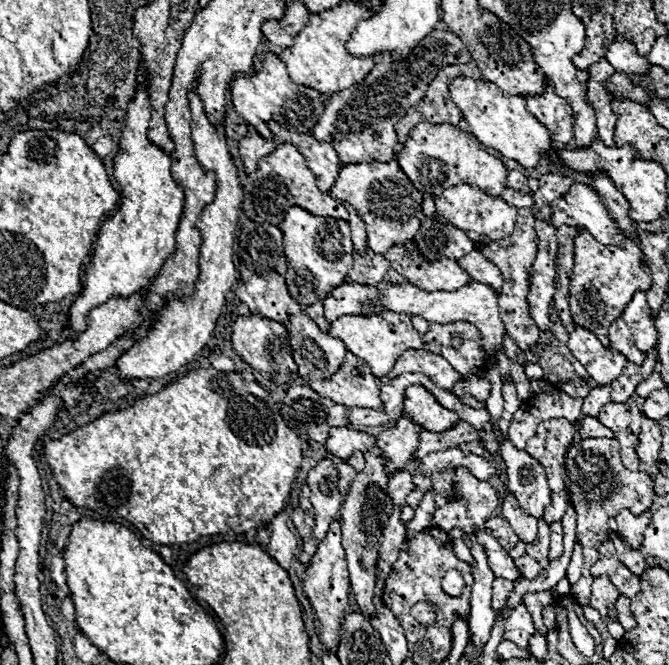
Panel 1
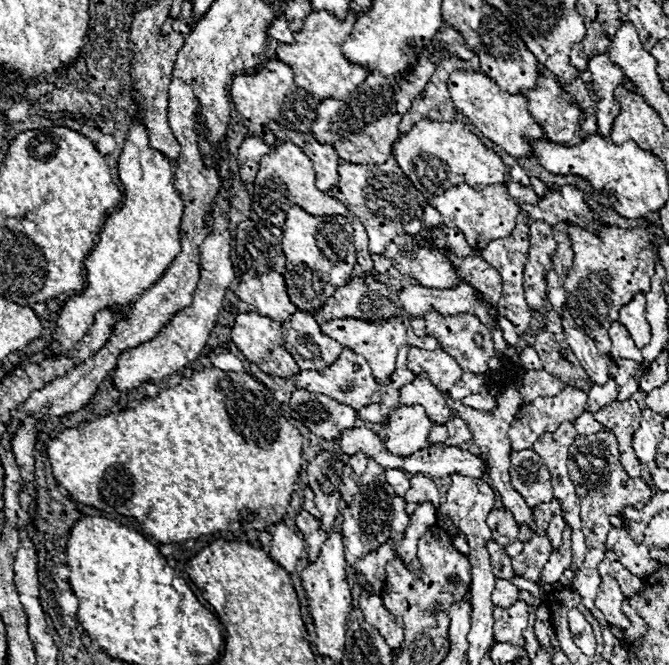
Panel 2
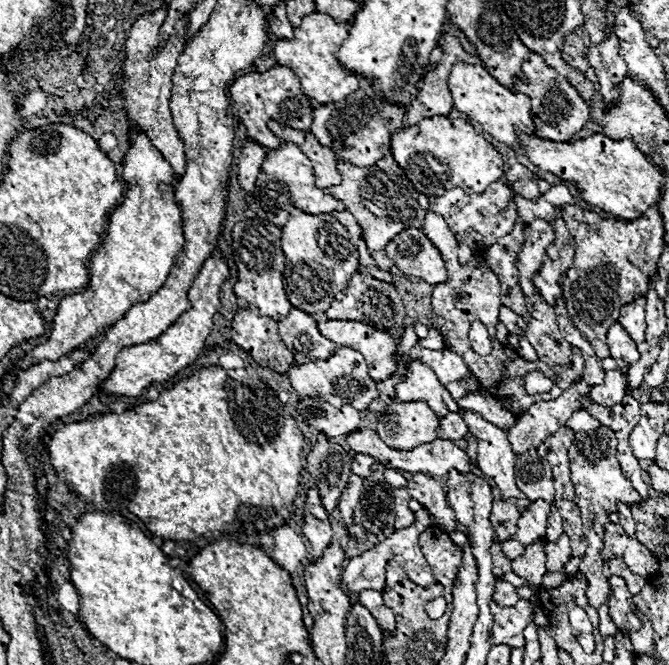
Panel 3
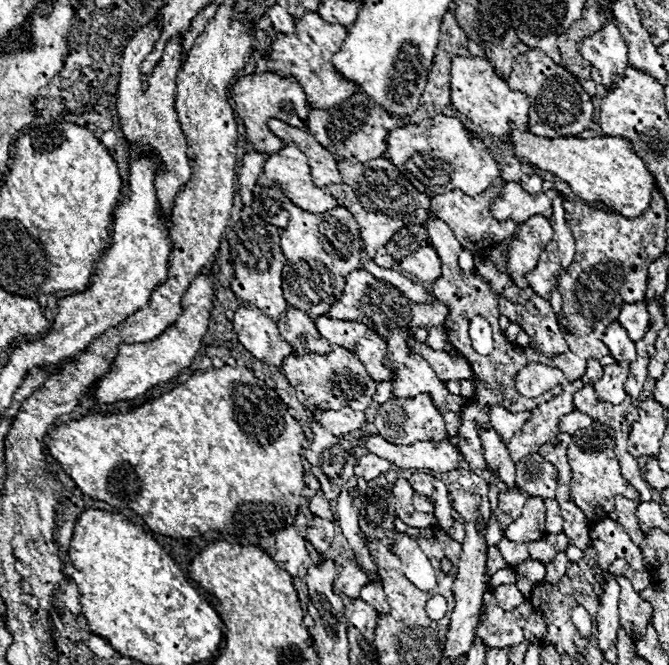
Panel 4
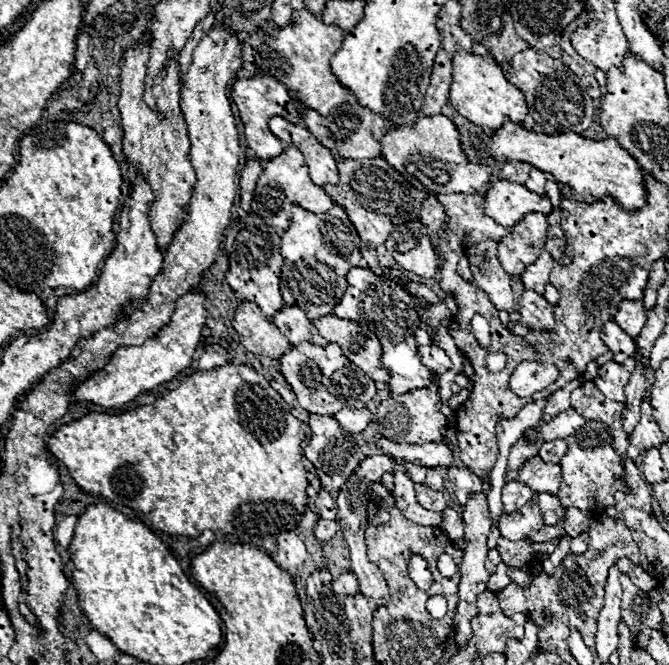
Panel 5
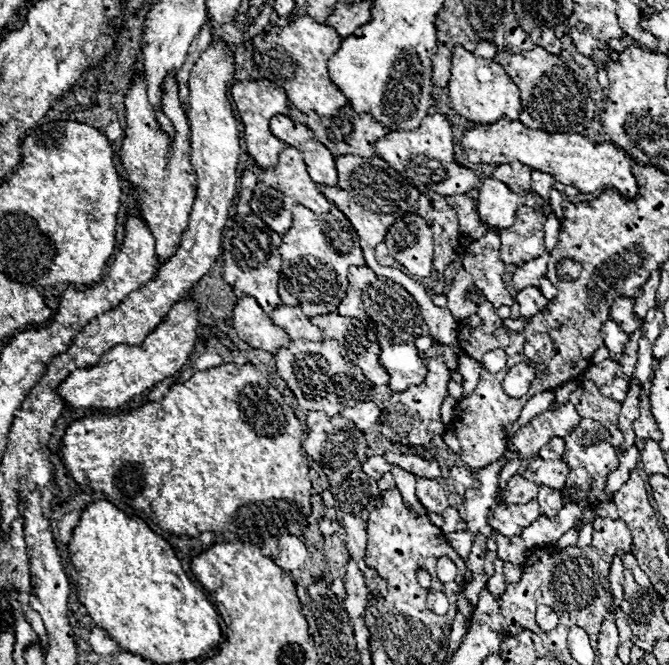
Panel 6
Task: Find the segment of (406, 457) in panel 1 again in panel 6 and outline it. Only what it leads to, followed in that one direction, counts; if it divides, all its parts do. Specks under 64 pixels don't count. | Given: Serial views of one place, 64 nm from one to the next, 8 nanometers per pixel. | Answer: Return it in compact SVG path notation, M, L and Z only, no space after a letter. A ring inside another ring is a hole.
M434 358L426 362L428 368L428 378L420 386L424 388L422 392L398 392L392 394L386 402L382 402L382 416L380 416L380 432L390 440L398 444L412 444L412 446L422 446L430 442L432 438L438 438L446 432L446 426L440 418L440 406L446 396L446 384L448 384L448 368L442 358Z

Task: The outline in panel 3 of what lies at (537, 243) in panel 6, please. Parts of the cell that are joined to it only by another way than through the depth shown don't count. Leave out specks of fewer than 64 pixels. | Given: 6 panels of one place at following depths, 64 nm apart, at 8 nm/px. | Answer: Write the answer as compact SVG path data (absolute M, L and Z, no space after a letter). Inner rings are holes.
M536 218L526 225L526 246L522 246L522 256L518 256L518 272L522 276L522 290L526 296L540 296L532 278L540 272L546 248L554 242L554 232L546 220Z

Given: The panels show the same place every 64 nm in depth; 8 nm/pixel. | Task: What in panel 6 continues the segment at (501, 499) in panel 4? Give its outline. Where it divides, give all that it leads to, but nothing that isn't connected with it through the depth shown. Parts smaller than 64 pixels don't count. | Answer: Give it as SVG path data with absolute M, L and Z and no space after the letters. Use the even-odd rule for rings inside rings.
M520 474L512 476L506 484L506 494L504 494L504 504L512 506L512 504L526 504L532 498L536 498L538 494L538 486L530 484L528 480L522 480Z

